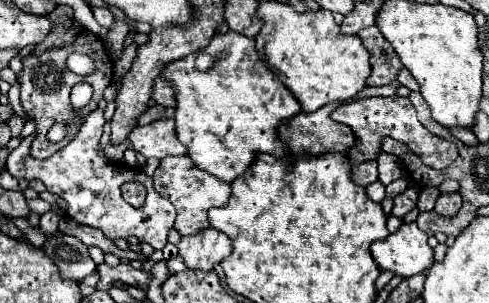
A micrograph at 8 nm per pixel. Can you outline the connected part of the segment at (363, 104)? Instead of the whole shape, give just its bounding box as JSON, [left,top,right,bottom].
[330,97,458,169]

